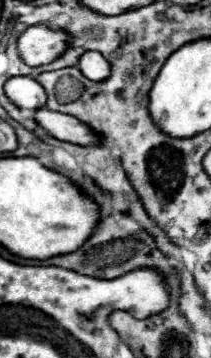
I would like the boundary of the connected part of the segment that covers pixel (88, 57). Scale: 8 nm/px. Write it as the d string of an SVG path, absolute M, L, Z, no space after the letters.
M85 52L79 60L79 70L93 82L101 82L111 76L109 60L105 60L105 56L99 52Z

